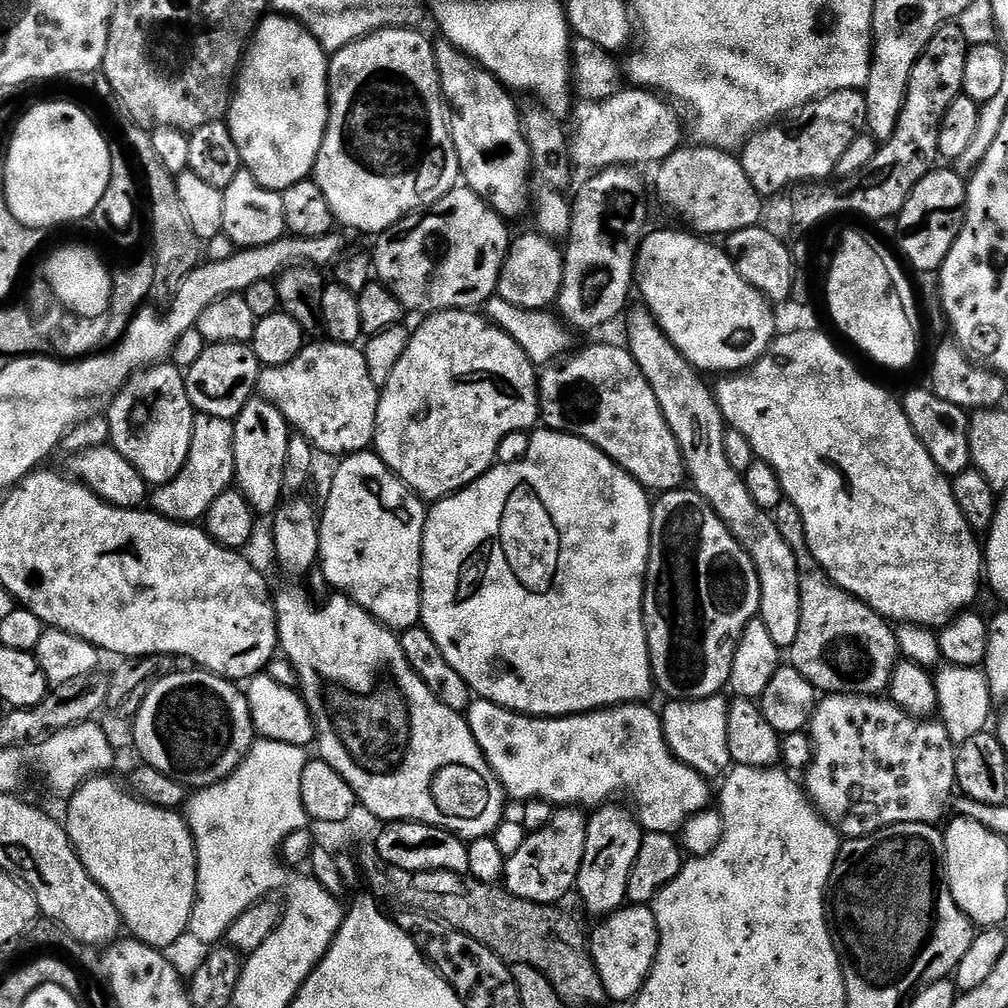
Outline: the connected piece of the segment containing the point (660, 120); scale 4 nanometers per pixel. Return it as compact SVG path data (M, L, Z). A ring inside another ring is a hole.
M628 86L628 89L620 90L615 96L605 100L580 100L571 109L572 132L570 128L570 159L577 169L585 168L585 173L600 172L603 168L615 168L617 166L641 166L640 164L655 165L664 160L682 140L678 136L679 118L671 108L663 95L647 88Z

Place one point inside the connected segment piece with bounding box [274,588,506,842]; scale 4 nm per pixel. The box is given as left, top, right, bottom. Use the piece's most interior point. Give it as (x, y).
(391, 738)

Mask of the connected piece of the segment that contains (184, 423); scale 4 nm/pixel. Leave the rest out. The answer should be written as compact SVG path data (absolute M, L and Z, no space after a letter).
M161 362L145 367L143 370L137 371L135 374L128 377L127 383L111 397L112 405L106 411L106 419L110 426L110 444L111 447L118 450L118 454L122 454L122 458L126 458L126 462L130 462L130 466L134 466L134 470L138 470L138 474L143 478L144 483L149 486L159 486L173 479L180 472L181 466L184 465L186 458L190 452L190 442L192 441L192 431L194 430L194 422L196 421L197 413L194 411L188 391L186 390L186 382L184 381L185 373L177 368L171 362Z

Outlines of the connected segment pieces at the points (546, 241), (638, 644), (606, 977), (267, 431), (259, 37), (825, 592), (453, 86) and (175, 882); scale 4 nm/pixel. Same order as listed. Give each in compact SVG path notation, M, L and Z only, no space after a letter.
M532 232L517 240L515 237L509 243L496 290L503 300L519 308L548 310L560 298L560 287L564 281L564 254L555 239Z
M536 430L536 431L533 431L533 432L532 432L532 433L531 433L531 436L532 436L532 441L530 441L530 442L529 442L529 444L528 444L528 453L526 453L526 454L525 454L525 456L524 456L524 457L522 457L522 458L521 458L521 460L512 460L512 461L510 461L510 462L509 462L509 464L503 464L503 462L500 462L500 463L497 463L497 464L496 464L496 465L495 465L495 466L493 466L493 467L491 467L491 468L489 468L489 470L488 470L488 472L487 472L487 473L486 473L486 474L482 474L482 475L481 475L481 476L479 476L479 478L477 478L477 479L476 479L476 481L475 481L475 482L473 482L473 484L467 484L467 486L466 486L466 487L464 487L464 489L462 489L462 490L461 490L461 491L460 491L460 492L453 492L453 493L452 493L452 495L450 495L450 496L445 496L445 497L443 497L443 498L440 498L440 499L437 499L437 500L436 500L436 501L435 501L435 503L433 503L433 504L436 504L436 505L434 505L434 506L433 506L433 508L432 508L432 505L431 505L431 507L429 507L429 508L428 508L428 509L427 509L427 512L426 512L426 515L425 515L425 517L424 517L424 537L423 537L423 538L422 538L422 566L421 566L421 567L420 567L420 624L421 624L421 625L422 625L422 627L423 627L423 628L424 628L424 629L425 629L425 630L427 630L427 631L428 631L428 633L429 633L429 634L430 634L430 638L434 638L434 642L438 642L438 650L442 650L442 655L444 655L444 656L445 656L445 657L446 657L446 662L450 662L450 666L454 666L454 670L458 670L458 674L462 674L462 678L463 678L463 679L464 679L464 681L466 681L466 682L467 682L467 683L468 683L468 685L470 685L470 686L471 686L471 688L472 688L472 691L473 691L473 693L475 693L475 695L476 695L476 696L477 696L477 697L479 697L479 699L482 699L482 700L489 700L489 701L490 701L490 702L494 702L494 703L495 703L495 704L497 704L497 705L498 705L498 706L502 706L502 707L503 707L503 708L508 708L508 709L510 709L510 710L511 710L511 711L512 711L512 712L523 712L523 713L524 713L524 715L526 715L526 716L546 716L546 717L550 717L550 716L574 716L574 715L577 715L577 714L579 714L579 713L582 713L582 712L595 712L595 711L597 711L597 710L608 710L608 709L611 709L611 708L612 708L612 707L613 707L613 706L615 706L615 705L617 705L617 704L631 704L631 703L633 703L633 702L641 702L641 701L640 701L640 700L644 700L644 699L646 699L646 698L647 698L647 696L648 696L648 695L650 695L650 694L651 694L651 692L654 692L654 681L653 681L653 679L652 679L652 659L650 659L650 658L649 658L649 656L648 656L648 632L647 632L647 631L646 631L646 629L644 629L644 579L645 579L645 578L646 578L646 574L647 574L647 573L648 573L648 555L649 555L649 554L650 554L650 546L651 546L651 545L652 545L652 510L653 510L653 507L654 507L654 504L653 504L653 501L652 501L652 500L651 500L651 499L650 499L650 500L649 500L649 501L648 501L648 496L649 496L649 493L648 493L648 492L647 492L647 491L646 491L646 489L645 489L645 488L643 488L643 487L642 487L642 486L641 486L641 484L639 484L639 482L638 482L638 481L636 481L636 480L635 480L635 478L633 478L633 476L631 476L631 475L630 475L630 474L629 474L629 473L628 473L628 472L627 472L627 471L626 471L626 470L622 470L622 469L621 469L621 468L620 468L620 467L618 467L618 465L617 465L617 464L615 464L615 463L614 463L614 461L613 461L613 460L611 460L611 458L610 458L610 457L609 457L609 456L607 456L607 455L606 455L606 454L602 454L602 450L598 450L598 449L597 449L597 448L595 448L595 446L593 446L593 445L592 445L592 444L591 444L591 443L590 443L590 442L586 442L586 441L585 441L585 440L583 440L583 439L582 439L582 438L581 438L581 436L573 436L573 435L572 435L572 433L570 433L570 432L553 432L553 431L551 431L551 430Z
M625 906L617 908L593 936L590 936L592 961L602 978L604 995L611 1000L635 1001L652 973L660 931L656 926L656 913L648 906Z
M253 398L236 415L234 421L235 487L244 495L253 513L272 514L280 507L284 490L284 467L290 425L273 404L263 398Z
M268 14L256 25L234 80L226 123L238 146L241 165L261 186L272 192L281 193L294 182L307 180L313 175L316 155L328 125L329 63L324 47L299 20L283 14Z
M785 498L778 502L771 518L778 526L778 534L786 538L786 546L794 550L794 558L798 562L798 582L800 583L800 621L798 622L798 634L794 638L790 649L791 667L802 674L821 693L851 692L857 696L880 696L889 691L892 683L892 671L898 663L898 649L896 646L896 634L893 625L879 616L869 604L864 604L857 596L852 596L846 590L842 590L832 582L808 545L806 538L806 526L802 522L802 514L798 514L798 506Z
M440 42L435 45L436 65L440 75L440 94L444 98L447 111L450 113L450 127L456 157L460 163L460 175L463 183L470 190L478 193L486 203L501 216L511 218L529 211L528 175L533 175L530 146L524 137L524 129L520 126L518 108L512 102L513 93L505 88L496 77L490 75L481 64L477 64L471 56L455 48L453 44Z
M106 775L93 776L71 794L68 837L90 878L114 902L123 927L143 944L168 950L186 936L196 901L192 831L179 811L147 804Z

